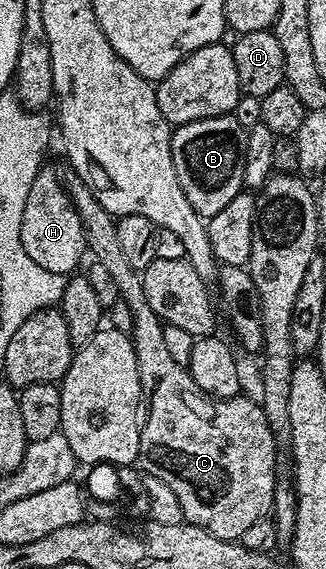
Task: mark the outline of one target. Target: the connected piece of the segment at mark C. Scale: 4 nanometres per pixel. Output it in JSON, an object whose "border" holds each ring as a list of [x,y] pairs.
{"border":[[[69,180],[66,188],[84,228],[85,246],[90,250],[91,256],[100,261],[106,271],[110,271],[114,283],[118,283],[122,305],[132,312],[130,336],[138,359],[140,383],[144,387],[152,385],[152,394],[149,397],[147,394],[146,397],[146,416],[140,426],[138,465],[145,469],[143,472],[147,476],[162,479],[162,483],[166,483],[166,487],[174,491],[187,524],[202,527],[207,533],[223,541],[239,542],[246,527],[265,520],[271,514],[268,512],[271,511],[272,500],[276,497],[276,440],[264,414],[264,406],[259,400],[251,401],[245,395],[213,399],[200,390],[198,383],[194,383],[185,366],[174,363],[170,351],[166,351],[164,325],[160,317],[154,315],[150,303],[146,303],[143,276],[137,269],[130,267],[130,262],[126,260],[122,246],[118,243],[117,218],[102,208],[83,181]]]}

